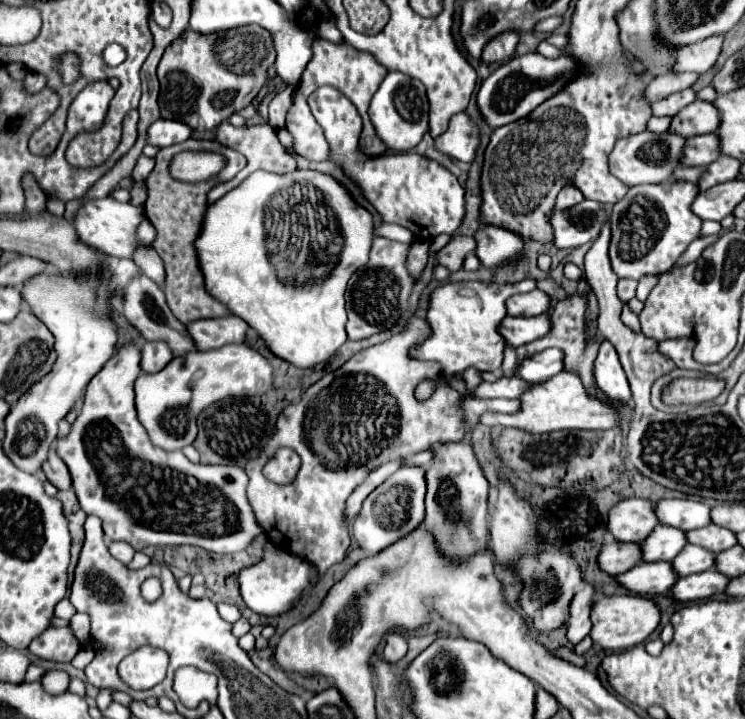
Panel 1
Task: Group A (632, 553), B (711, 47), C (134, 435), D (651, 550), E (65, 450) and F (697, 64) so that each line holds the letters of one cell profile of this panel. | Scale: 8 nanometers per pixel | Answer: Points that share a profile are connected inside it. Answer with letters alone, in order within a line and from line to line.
A
B F
C E
D

